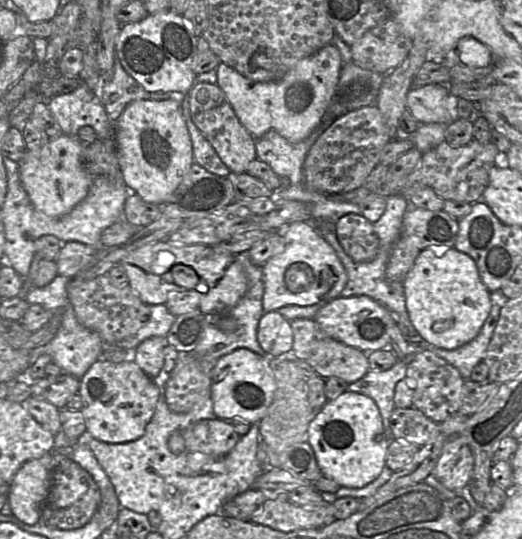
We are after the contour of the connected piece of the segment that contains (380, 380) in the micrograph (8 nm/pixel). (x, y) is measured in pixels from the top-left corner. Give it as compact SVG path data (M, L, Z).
M398 359L389 370L370 370L361 379L348 385L349 391L366 395L375 401L382 416L384 433L389 444L395 440L390 427L390 418L396 407L395 387L400 380L406 378L406 370L406 362Z

